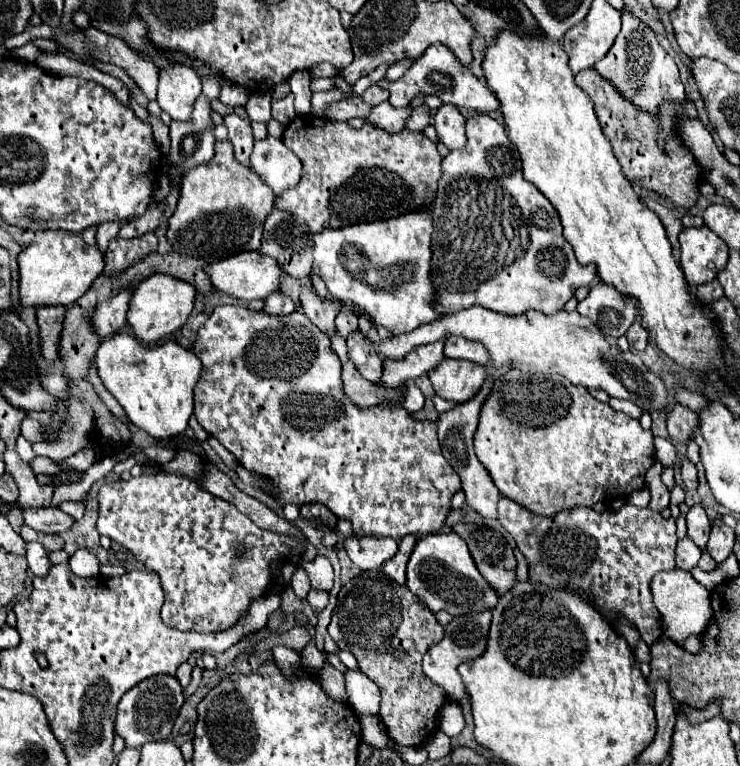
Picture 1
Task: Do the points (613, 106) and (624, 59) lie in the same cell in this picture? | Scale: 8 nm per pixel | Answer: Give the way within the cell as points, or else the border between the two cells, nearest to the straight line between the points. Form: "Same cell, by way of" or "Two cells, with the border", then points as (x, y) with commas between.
Two cells, with the border (601, 76), (602, 80), (608, 81), (613, 85), (618, 94), (625, 97), (634, 106)

